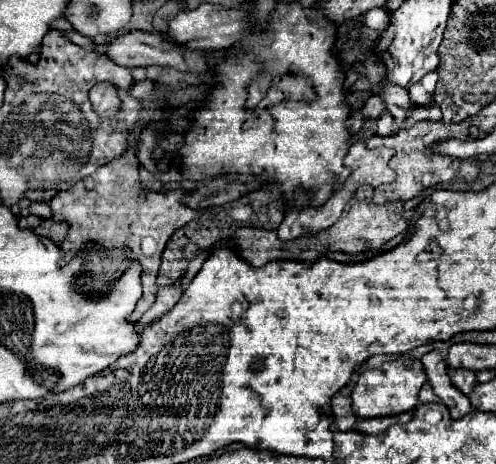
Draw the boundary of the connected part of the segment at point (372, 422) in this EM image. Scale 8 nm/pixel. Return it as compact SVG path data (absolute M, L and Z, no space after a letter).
M403 412L403 414L395 414L395 416L381 416L381 418L367 418L367 420L361 420L359 424L355 424L355 428L361 432L367 432L367 434L381 434L389 426L407 424L407 420L411 420L411 418L413 418L413 412Z

